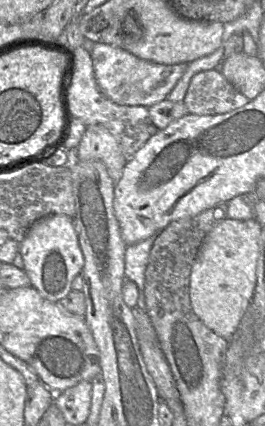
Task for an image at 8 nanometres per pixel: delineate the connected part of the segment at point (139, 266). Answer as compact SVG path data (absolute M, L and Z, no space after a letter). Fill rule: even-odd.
M157 234L152 235L143 241L127 246L125 252L125 280L129 279L137 284L139 289L137 306L141 310L145 310L145 298L143 293L145 271L156 236Z

